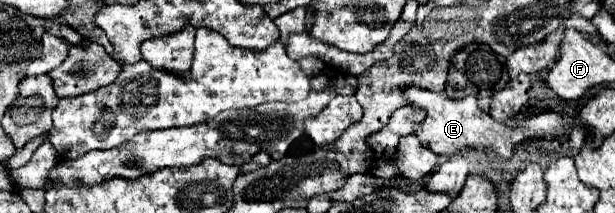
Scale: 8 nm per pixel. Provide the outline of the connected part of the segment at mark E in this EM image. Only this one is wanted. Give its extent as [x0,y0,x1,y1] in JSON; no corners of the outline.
[405,88,573,162]

